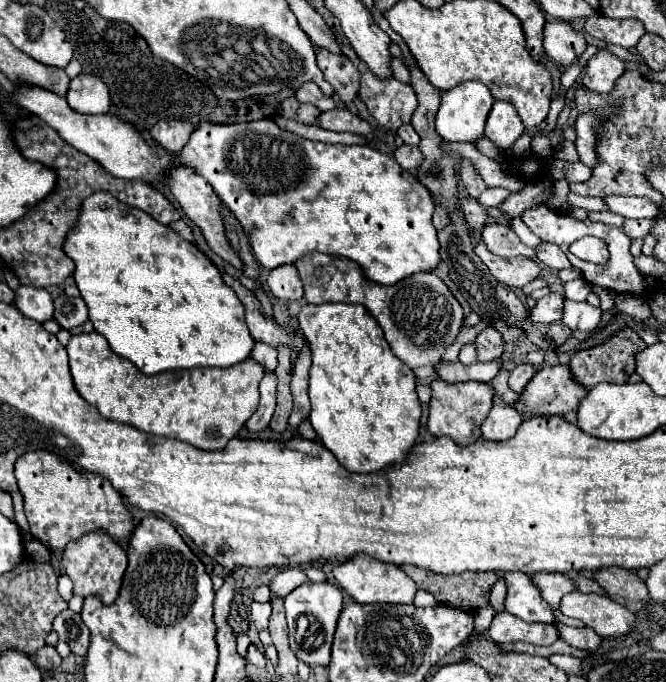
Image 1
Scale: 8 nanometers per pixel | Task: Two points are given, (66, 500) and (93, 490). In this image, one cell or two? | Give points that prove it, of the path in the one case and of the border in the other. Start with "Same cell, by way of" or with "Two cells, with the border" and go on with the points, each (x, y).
Same cell, by way of (97, 495)

